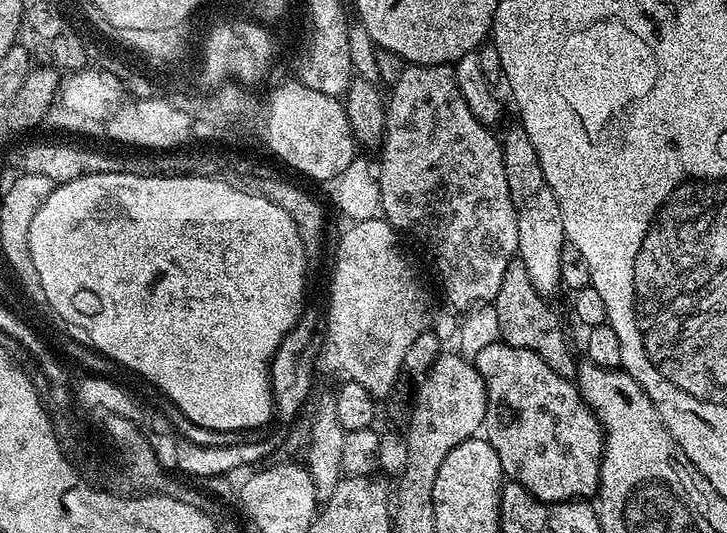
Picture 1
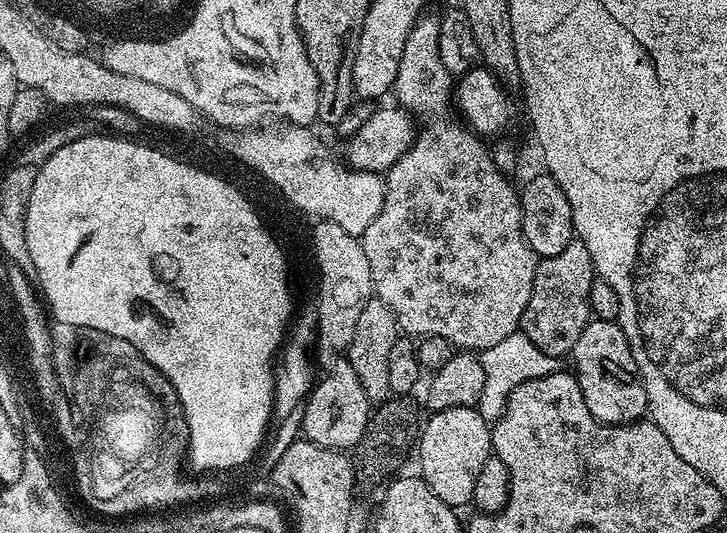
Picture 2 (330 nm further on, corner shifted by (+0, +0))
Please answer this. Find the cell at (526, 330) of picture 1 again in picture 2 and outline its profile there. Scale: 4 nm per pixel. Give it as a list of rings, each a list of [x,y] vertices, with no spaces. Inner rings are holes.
[[[573,242],[562,250],[562,254],[543,257],[536,265],[530,302],[524,311],[524,336],[530,338],[538,350],[551,356],[563,358],[571,354],[574,342],[578,342],[578,334],[582,334],[592,316],[590,286],[595,279],[596,267],[584,244]]]

